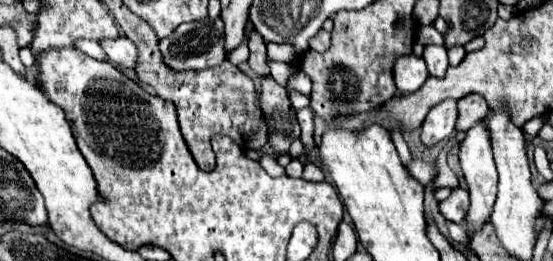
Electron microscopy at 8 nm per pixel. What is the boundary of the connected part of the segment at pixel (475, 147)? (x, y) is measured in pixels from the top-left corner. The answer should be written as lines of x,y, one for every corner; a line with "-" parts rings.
485,119
477,121
465,133
465,139
459,143
459,161
461,161
461,169
463,169
463,175
469,185
469,193
471,193
471,207
467,213
465,229
467,229
467,233
475,233
477,229
481,229
481,225
485,225
489,221
489,215
491,215
493,203
495,203
495,195
497,195
497,169
495,169
495,161
493,161
491,137
489,137
489,129
485,127

